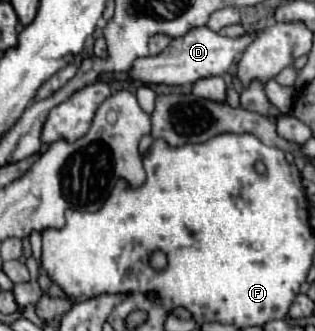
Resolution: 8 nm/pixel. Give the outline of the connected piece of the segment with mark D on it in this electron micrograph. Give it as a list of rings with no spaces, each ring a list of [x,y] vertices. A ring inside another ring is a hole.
[[[192,27],[186,35],[176,37],[170,41],[170,45],[154,57],[142,57],[136,59],[128,71],[128,77],[134,81],[140,81],[144,85],[192,85],[194,81],[202,77],[212,75],[226,75],[236,59],[238,53],[242,53],[250,45],[250,35],[246,33],[240,39],[222,37],[210,27]]]

